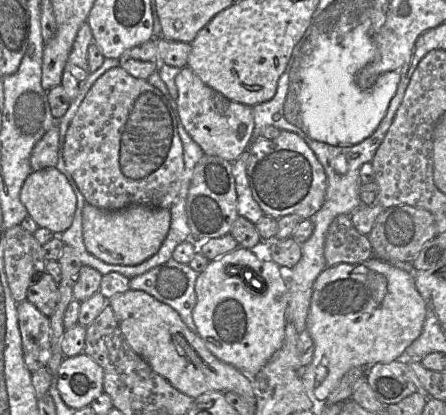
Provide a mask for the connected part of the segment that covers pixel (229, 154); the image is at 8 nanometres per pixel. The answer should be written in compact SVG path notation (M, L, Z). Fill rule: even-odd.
M188 66L175 77L178 89L177 108L182 124L204 154L234 162L254 139L252 106L229 100L206 85Z

